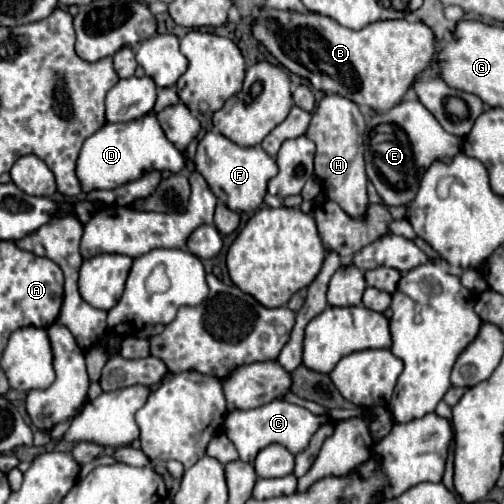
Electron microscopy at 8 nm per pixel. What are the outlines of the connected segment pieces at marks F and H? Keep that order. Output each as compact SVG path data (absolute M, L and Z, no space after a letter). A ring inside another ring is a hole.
M216 130L206 132L206 136L198 142L194 166L196 166L196 172L204 176L214 196L222 200L230 210L236 210L236 212L252 212L260 208L266 196L266 184L278 172L274 158L270 158L260 146L242 148Z
M326 94L312 114L310 128L306 136L316 144L314 172L322 180L322 188L330 200L336 200L344 212L350 216L362 216L368 206L364 161L364 136L366 126L364 116L358 106L338 94ZM342 98L342 100L340 100Z

